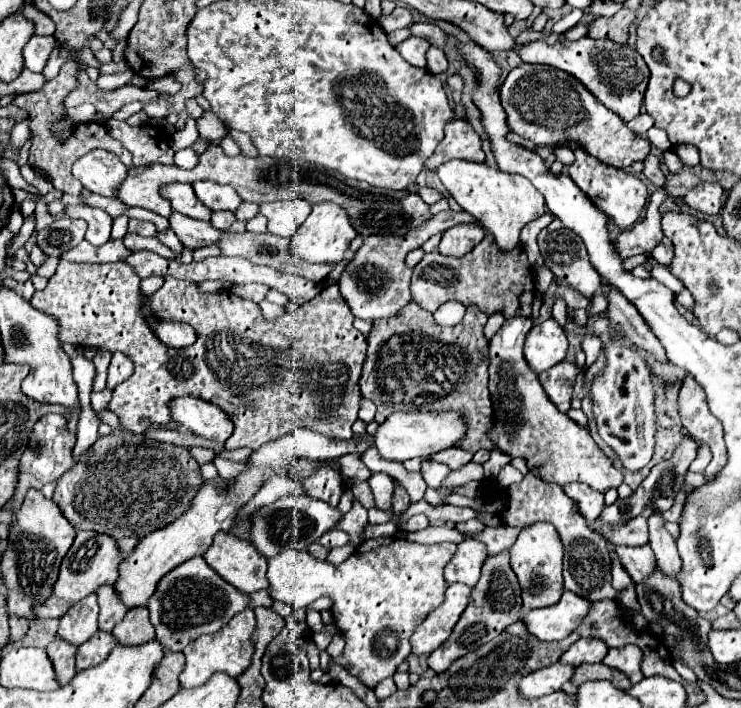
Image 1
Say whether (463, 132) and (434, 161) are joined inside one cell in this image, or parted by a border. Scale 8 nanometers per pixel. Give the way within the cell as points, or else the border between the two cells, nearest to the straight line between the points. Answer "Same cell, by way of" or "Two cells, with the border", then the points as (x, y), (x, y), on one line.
Same cell, by way of (452, 147)

